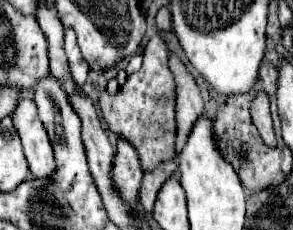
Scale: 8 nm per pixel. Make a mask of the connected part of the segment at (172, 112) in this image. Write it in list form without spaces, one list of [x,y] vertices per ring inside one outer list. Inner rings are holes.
[[[162,36],[150,38],[144,50],[142,68],[128,76],[126,84],[116,96],[102,92],[100,108],[110,130],[136,148],[142,170],[152,170],[160,162],[176,156],[176,84],[168,68],[168,48]]]

